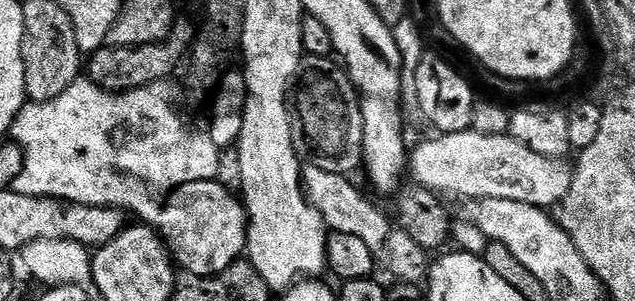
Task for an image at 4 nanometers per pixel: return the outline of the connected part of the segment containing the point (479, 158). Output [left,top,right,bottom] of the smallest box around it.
[408,128,574,208]

